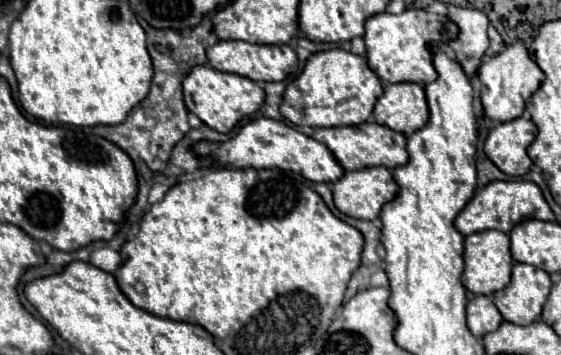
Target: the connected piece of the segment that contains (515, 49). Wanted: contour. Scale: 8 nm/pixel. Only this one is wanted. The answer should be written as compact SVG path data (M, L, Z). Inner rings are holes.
M522 40L510 44L504 52L486 58L478 70L480 82L482 82L482 106L484 106L484 116L490 120L498 122L508 122L518 116L522 116L526 108L526 100L540 88L544 82L544 74L540 66L530 58L530 52Z

